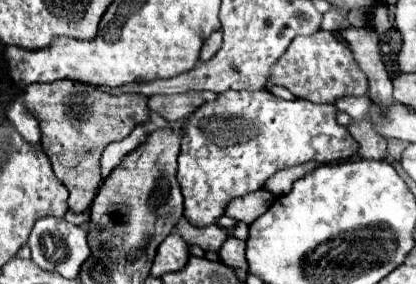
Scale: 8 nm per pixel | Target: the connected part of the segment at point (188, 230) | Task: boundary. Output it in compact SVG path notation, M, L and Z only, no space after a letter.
M185 217L177 223L177 231L187 243L199 245L203 251L219 251L219 247L227 239L227 233L219 225L193 227Z

